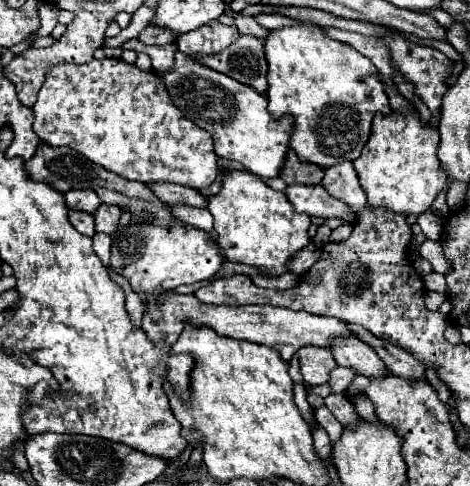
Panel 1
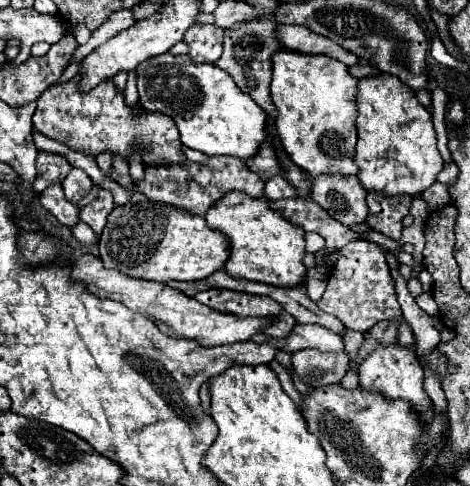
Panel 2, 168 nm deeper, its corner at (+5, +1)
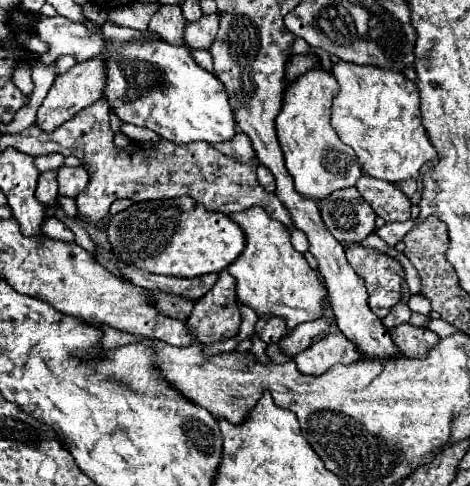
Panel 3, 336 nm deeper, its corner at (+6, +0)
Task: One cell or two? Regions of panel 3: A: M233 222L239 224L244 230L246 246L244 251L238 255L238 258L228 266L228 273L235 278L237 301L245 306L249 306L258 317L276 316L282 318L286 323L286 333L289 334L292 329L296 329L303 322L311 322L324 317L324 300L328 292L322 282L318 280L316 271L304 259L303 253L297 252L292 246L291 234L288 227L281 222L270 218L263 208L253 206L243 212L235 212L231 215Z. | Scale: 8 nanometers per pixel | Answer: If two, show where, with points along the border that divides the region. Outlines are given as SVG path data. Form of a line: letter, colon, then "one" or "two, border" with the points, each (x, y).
A: one

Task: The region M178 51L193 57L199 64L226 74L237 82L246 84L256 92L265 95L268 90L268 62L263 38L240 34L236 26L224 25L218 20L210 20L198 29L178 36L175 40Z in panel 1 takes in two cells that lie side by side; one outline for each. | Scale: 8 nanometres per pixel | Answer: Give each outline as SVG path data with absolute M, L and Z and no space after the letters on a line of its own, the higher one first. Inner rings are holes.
M216 19L178 36L175 42L179 52L194 57L218 54L228 48L238 37L240 37L240 33L236 26L221 24Z
M240 34L240 37L222 52L197 55L193 59L254 88L262 95L268 90L268 62L263 38Z

